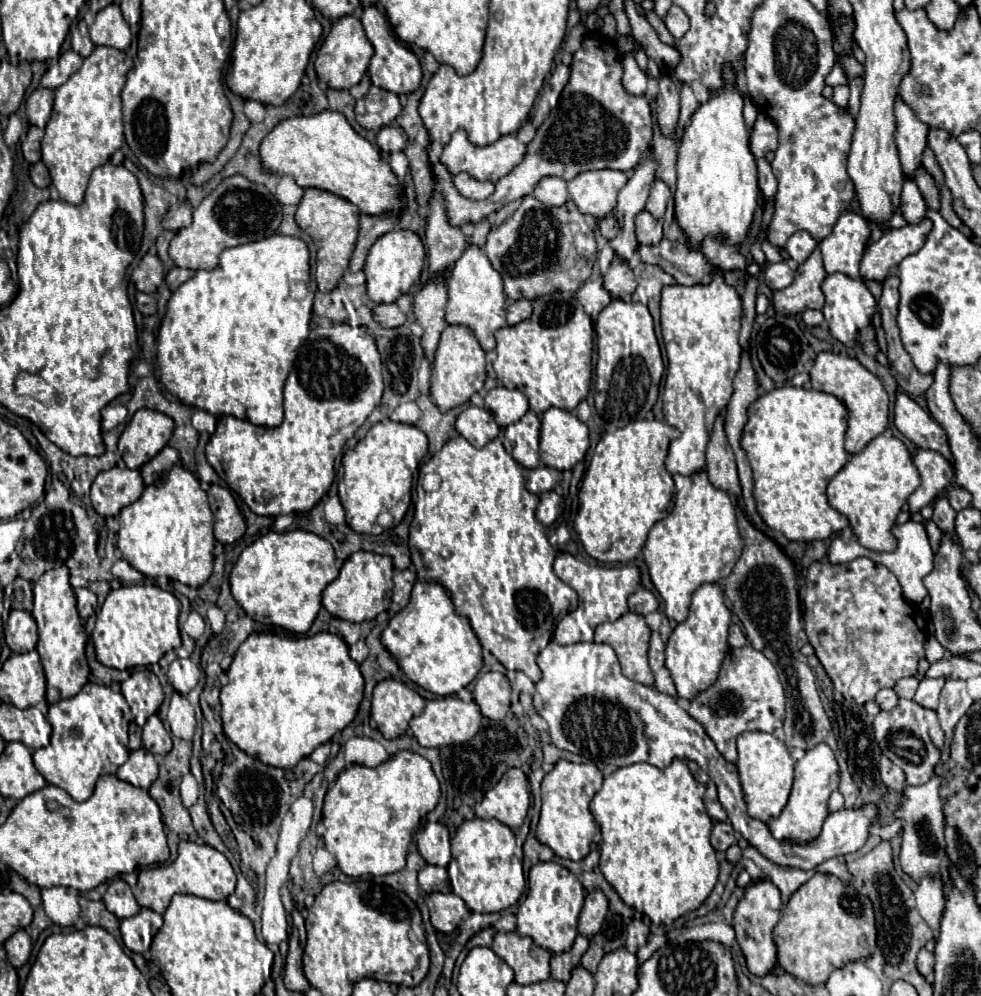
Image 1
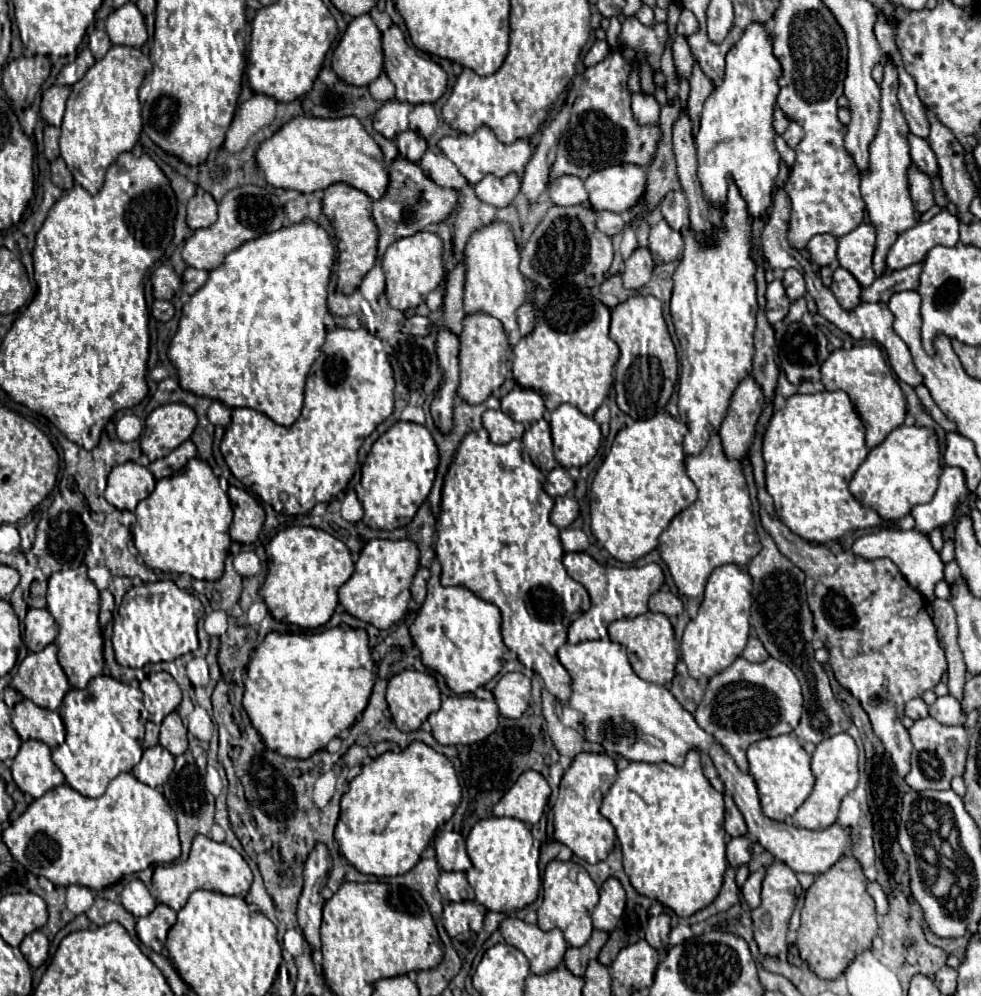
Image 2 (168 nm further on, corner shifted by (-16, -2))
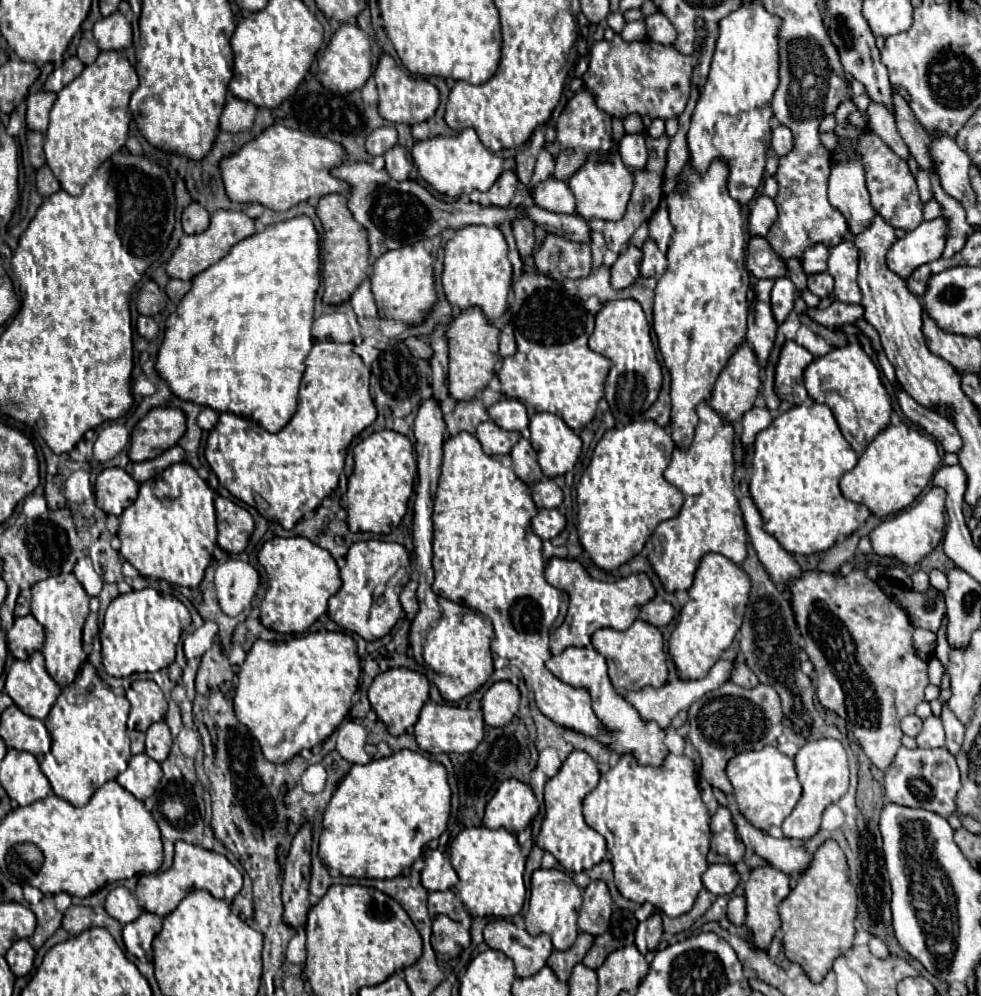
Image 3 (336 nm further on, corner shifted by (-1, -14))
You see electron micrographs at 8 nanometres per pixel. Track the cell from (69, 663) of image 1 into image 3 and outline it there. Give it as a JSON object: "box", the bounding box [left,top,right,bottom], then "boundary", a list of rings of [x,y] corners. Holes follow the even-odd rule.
{"box":[31,574,91,686],"boundary":[[[59,574],[59,576],[45,578],[41,582],[35,582],[31,592],[33,592],[31,614],[45,628],[45,646],[41,652],[45,656],[47,672],[59,686],[69,686],[69,682],[73,682],[83,662],[87,660],[81,648],[81,632],[83,632],[85,618],[89,616],[91,598],[73,574]]]}

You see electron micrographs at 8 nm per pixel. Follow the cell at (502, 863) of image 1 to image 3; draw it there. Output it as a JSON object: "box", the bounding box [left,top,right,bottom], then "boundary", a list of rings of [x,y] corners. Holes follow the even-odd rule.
{"box":[449,828,527,918],"boundary":[[[465,828],[449,846],[449,858],[457,870],[459,884],[454,891],[471,916],[475,918],[507,918],[523,908],[527,889],[524,884],[526,857],[521,854],[515,834],[505,828]]]}

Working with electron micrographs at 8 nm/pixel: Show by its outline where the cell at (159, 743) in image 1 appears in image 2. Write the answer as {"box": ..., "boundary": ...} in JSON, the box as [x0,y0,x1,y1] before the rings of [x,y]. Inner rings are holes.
{"box":[160,712,188,756],"boundary":[[[176,712],[168,714],[160,726],[160,746],[164,746],[172,756],[180,756],[188,750],[186,728]]]}

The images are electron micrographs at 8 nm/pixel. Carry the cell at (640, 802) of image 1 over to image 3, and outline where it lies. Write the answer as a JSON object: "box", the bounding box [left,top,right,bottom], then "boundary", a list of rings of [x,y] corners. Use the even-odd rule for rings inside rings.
{"box":[583,754,711,918],"boundary":[[[633,754],[619,756],[617,764],[603,774],[599,784],[585,796],[583,816],[585,822],[607,840],[615,884],[625,898],[639,904],[651,902],[657,910],[671,918],[677,918],[693,908],[695,898],[703,888],[701,876],[707,870],[711,830],[709,814],[695,782],[695,764],[691,758],[683,754],[667,754],[661,766],[643,766]]]}

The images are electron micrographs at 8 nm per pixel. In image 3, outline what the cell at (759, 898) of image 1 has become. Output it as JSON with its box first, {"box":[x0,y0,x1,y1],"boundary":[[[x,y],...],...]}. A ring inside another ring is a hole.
{"box":[745,864,789,950],"boundary":[[[771,864],[759,866],[751,870],[749,880],[745,882],[745,900],[747,900],[747,928],[749,928],[749,936],[753,940],[753,944],[761,950],[767,950],[775,930],[779,930],[781,920],[777,914],[777,906],[779,902],[789,894],[789,876],[777,868],[773,868]]]}

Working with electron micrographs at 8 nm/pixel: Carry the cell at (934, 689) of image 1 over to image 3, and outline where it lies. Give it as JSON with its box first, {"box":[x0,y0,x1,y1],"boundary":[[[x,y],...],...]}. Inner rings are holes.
{"box":[917,716,945,748],"boundary":[[[929,716],[923,720],[923,730],[917,736],[919,748],[943,748],[945,746],[945,732],[941,726],[941,720],[935,716]]]}

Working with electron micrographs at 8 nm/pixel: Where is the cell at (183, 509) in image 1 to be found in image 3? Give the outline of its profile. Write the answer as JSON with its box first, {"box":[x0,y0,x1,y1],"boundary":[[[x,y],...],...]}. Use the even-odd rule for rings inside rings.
{"box":[119,462,217,588],"boundary":[[[177,462],[165,468],[157,478],[143,482],[139,488],[137,500],[123,510],[119,516],[119,540],[121,540],[121,556],[131,562],[141,576],[153,576],[167,580],[171,584],[197,588],[203,580],[203,572],[211,562],[213,548],[217,546],[217,526],[215,526],[215,506],[213,506],[213,490],[209,484],[199,478],[195,468],[187,462]]]}

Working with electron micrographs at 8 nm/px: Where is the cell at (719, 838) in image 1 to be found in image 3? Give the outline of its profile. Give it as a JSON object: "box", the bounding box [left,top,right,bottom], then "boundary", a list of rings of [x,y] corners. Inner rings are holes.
{"box":[703,864,739,896],"boundary":[[[713,864],[703,874],[703,886],[715,896],[733,894],[739,884],[739,874],[731,864]]]}

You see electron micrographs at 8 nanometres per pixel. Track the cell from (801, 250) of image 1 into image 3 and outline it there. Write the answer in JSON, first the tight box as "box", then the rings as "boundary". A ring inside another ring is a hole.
{"box":[801,244,829,274],"boundary":[[[813,244],[805,250],[801,264],[807,274],[817,274],[827,270],[827,258],[829,258],[829,248],[825,244]]]}

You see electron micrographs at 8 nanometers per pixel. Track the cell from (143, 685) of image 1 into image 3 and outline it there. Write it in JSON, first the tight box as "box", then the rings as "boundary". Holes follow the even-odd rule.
{"box":[127,680,167,732],"boundary":[[[137,680],[127,690],[127,700],[131,702],[129,728],[145,732],[153,722],[165,718],[167,700],[163,690],[153,680]]]}

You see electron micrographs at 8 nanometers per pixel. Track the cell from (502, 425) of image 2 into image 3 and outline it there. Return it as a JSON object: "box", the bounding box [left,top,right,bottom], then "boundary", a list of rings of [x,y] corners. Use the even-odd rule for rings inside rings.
{"box":[475,422,521,454],"boundary":[[[483,422],[477,432],[475,432],[477,440],[481,442],[485,454],[509,454],[511,448],[517,444],[517,440],[521,438],[519,432],[507,432],[503,428],[499,428],[495,422]]]}

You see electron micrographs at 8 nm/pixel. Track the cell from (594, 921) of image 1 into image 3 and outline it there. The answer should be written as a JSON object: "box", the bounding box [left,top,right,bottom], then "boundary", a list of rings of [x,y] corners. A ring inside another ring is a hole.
{"box":[579,880,611,936],"boundary":[[[603,880],[591,882],[583,892],[583,906],[579,912],[579,928],[591,936],[607,930],[611,920],[611,894]]]}

